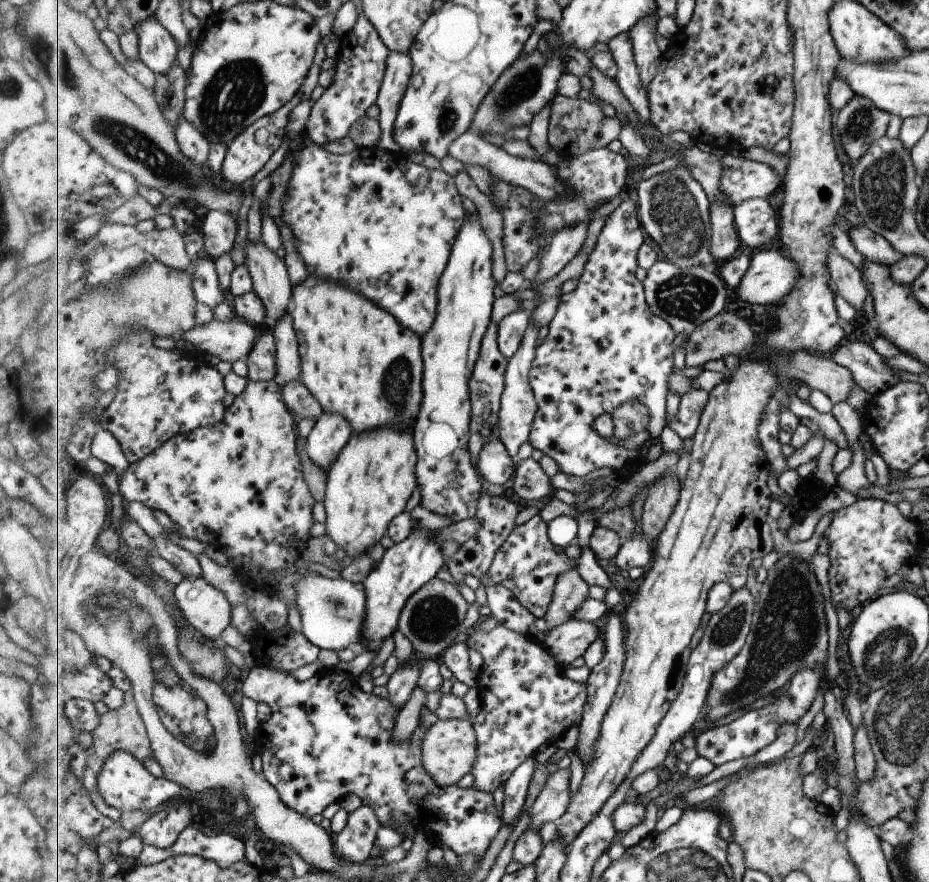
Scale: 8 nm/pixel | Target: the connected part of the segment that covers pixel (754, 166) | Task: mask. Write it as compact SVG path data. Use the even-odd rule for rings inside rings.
M725 153L723 164L722 189L733 205L739 205L753 198L769 198L782 186L783 176L779 176L767 164L747 160L737 154Z

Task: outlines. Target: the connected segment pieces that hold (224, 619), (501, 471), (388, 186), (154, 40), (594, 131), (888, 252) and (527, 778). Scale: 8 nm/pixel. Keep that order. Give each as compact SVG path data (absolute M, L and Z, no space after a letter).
M203 576L184 579L175 590L181 612L207 639L216 640L232 622L233 604L228 595Z
M493 438L489 444L485 444L481 456L479 456L479 468L481 476L491 484L508 486L512 484L517 474L517 462L503 444L501 438Z
M317 143L309 144L301 152L296 154L296 167L291 176L290 195L287 196L287 206L283 208L283 220L294 229L295 240L298 241L299 254L307 262L307 270L310 276L321 276L327 280L335 280L339 284L347 284L349 288L355 288L355 292L363 292L369 300L375 300L379 308L387 308L393 316L399 316L399 324L407 324L413 332L419 332L419 336L425 336L431 330L434 320L438 318L439 310L439 284L442 282L442 274L450 262L451 253L454 251L455 240L466 223L465 208L463 208L462 193L457 188L455 177L449 176L442 169L429 169L423 164L416 164L405 156L403 150L389 152L381 147L361 149L356 154L335 154L329 152Z
M156 16L136 23L141 61L156 75L167 74L177 64L179 45Z
M558 93L554 100L549 127L550 146L563 157L581 156L591 150L609 146L613 140L620 140L623 126L615 116L605 116L602 103L593 97L587 99L569 98Z
M863 224L860 228L852 229L847 235L855 247L855 250L867 261L875 264L895 264L903 255L896 252L884 239L883 236L875 235Z
M536 757L529 758L523 762L513 773L513 776L505 783L505 800L502 819L504 824L515 824L521 816L525 804L527 804L527 795L530 789L533 774L537 766Z

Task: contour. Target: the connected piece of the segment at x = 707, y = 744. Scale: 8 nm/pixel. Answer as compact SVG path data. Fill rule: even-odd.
M805 668L803 672L795 674L795 678L786 688L784 699L778 699L770 705L748 710L739 717L731 719L727 724L719 725L719 728L705 729L696 738L697 754L711 760L715 766L757 754L761 748L765 748L777 740L777 730L781 724L789 723L797 726L801 717L809 712L811 704L815 702L819 676L821 676L819 670Z

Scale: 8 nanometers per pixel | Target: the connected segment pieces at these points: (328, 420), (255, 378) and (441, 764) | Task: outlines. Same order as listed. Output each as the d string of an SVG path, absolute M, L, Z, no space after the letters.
M324 412L306 437L306 452L310 460L329 472L340 452L349 444L353 428L339 412Z
M263 334L259 337L254 351L245 360L248 366L247 378L255 383L271 382L277 377L277 344L274 335Z
M441 720L430 726L423 741L423 766L437 784L443 786L457 784L461 778L471 773L478 759L478 736L474 723L470 720Z

